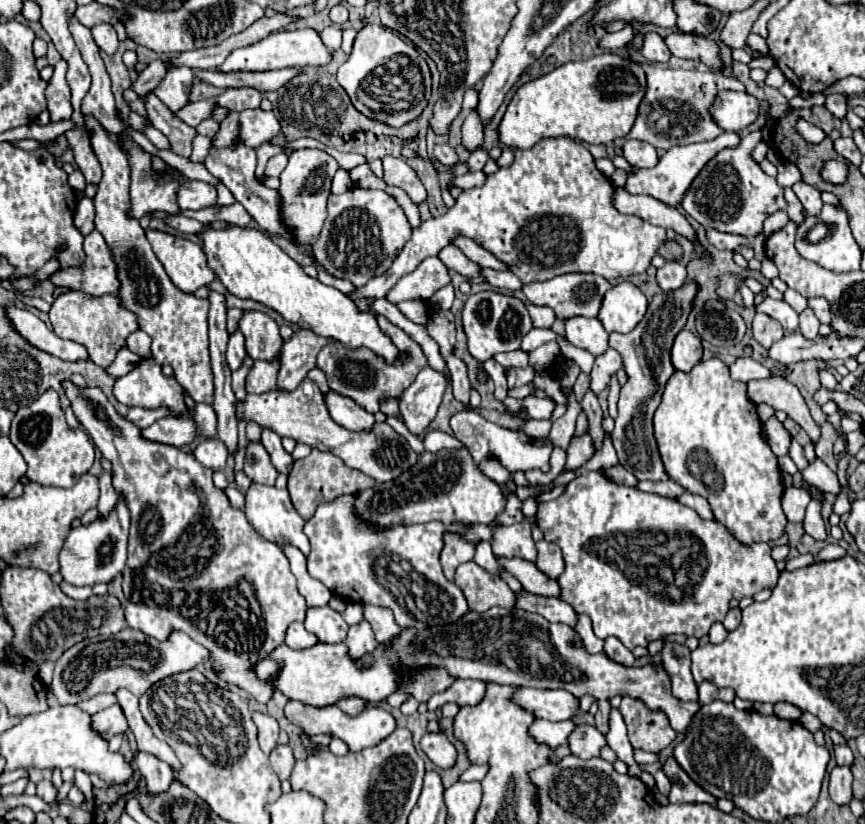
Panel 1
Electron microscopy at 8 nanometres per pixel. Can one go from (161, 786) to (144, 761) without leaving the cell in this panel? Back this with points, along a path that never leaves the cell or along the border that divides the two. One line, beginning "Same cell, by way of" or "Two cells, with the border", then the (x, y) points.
Same cell, by way of (151, 775)

